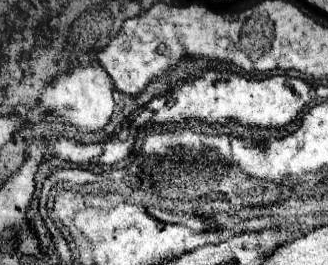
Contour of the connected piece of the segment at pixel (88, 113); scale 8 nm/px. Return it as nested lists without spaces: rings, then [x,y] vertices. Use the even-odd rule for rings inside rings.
[[[88,65],[88,67],[74,67],[66,73],[58,73],[42,91],[42,103],[38,103],[32,109],[32,123],[44,113],[54,111],[62,115],[68,123],[76,125],[82,131],[102,131],[112,115],[114,99],[112,99],[112,79],[100,65]]]

